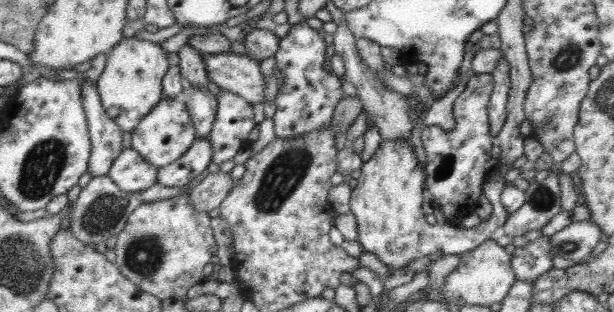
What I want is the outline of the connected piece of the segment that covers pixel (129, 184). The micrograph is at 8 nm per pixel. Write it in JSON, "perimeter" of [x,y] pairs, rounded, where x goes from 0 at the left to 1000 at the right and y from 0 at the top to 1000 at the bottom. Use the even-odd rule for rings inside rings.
{"perimeter":[[[210,474],[191,500],[176,564],[197,609],[218,619],[252,596],[259,583],[259,542]]]}

